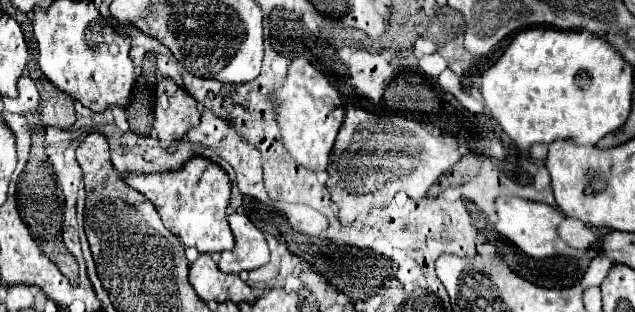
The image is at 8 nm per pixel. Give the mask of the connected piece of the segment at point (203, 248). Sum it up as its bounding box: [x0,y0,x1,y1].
[123,156,233,252]

